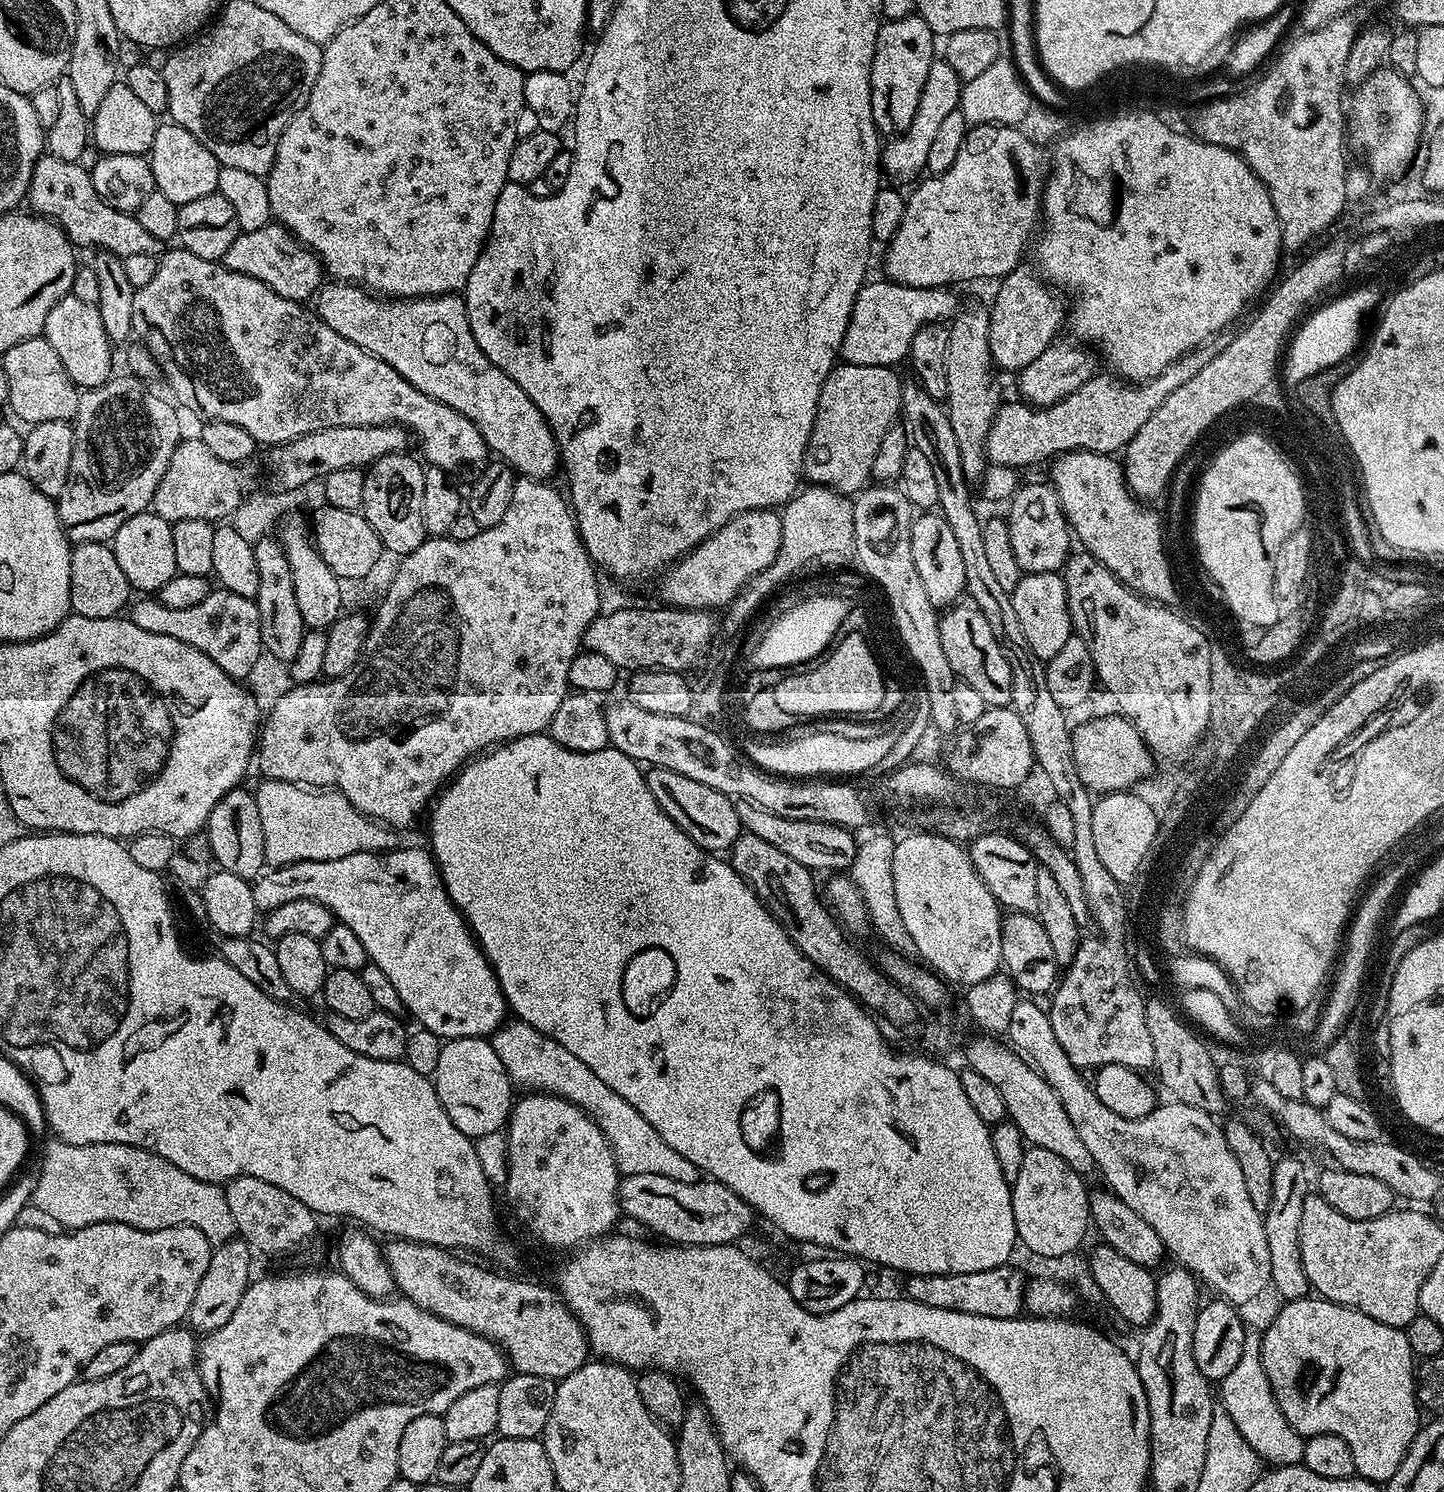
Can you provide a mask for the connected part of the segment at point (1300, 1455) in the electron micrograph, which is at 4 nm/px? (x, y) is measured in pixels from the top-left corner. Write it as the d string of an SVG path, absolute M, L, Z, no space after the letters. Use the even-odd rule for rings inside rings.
M1247 1331L1243 1340L1242 1355L1237 1365L1219 1383L1218 1398L1221 1407L1230 1414L1239 1433L1246 1438L1263 1461L1267 1463L1270 1461L1271 1465L1279 1467L1301 1463L1304 1459L1305 1437L1298 1435L1282 1414L1269 1379L1266 1378L1265 1368L1261 1364L1260 1348L1261 1333Z

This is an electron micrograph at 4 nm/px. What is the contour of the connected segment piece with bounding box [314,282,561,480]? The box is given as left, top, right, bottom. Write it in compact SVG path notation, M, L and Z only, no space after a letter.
M328 282L321 287L314 300L314 311L330 330L342 334L342 338L350 338L354 346L362 346L370 354L382 358L386 366L398 370L410 386L422 390L422 394L430 394L438 402L458 410L458 414L466 414L470 422L478 426L478 434L486 442L489 453L496 452L501 461L515 470L520 476L532 476L535 480L548 480L561 467L560 448L556 444L554 434L538 406L530 402L526 390L510 378L474 342L474 334L470 330L470 322L466 314L466 306L459 295L416 296L412 300L399 298L381 298L358 284L347 282Z

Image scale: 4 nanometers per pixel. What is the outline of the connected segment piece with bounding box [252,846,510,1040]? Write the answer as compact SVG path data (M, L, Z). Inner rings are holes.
M400 846L379 854L359 852L326 862L303 860L297 864L273 867L252 884L252 893L257 909L264 914L294 898L322 902L322 906L329 908L339 923L354 930L362 946L366 946L369 961L376 964L378 970L384 971L386 978L390 978L394 990L398 990L398 998L402 998L405 1013L409 1017L412 1015L419 1027L433 1032L435 1036L444 1040L457 1040L463 1036L488 1038L509 1015L508 1002L492 963L484 956L472 929L444 889L440 870L427 847Z

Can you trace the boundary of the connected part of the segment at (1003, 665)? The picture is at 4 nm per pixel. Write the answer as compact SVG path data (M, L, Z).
M961 598L940 616L940 637L942 650L946 650L946 662L963 683L974 686L978 695L990 708L1002 708L1012 703L1012 683L1010 682L1010 662L1002 655L1002 646L986 622L986 614L978 610L978 602Z

